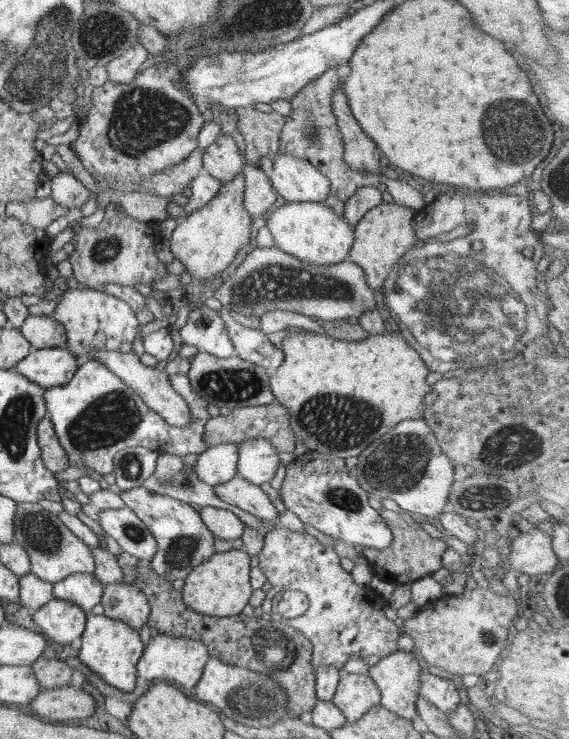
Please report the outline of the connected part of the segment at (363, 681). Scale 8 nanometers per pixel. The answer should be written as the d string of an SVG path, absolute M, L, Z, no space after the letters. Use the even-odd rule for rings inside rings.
M342 673L332 701L344 713L347 722L354 722L380 704L381 692L369 674Z

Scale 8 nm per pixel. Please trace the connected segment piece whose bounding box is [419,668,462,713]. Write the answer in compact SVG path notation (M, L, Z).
M427 668L421 669L419 694L445 713L452 712L462 696L461 691L456 689L452 681L431 675Z

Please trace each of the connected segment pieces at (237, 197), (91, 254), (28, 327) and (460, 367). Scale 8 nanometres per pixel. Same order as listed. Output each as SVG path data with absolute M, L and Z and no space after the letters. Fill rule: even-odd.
M238 174L232 180L224 182L212 200L188 214L182 223L177 223L169 239L170 250L174 257L183 262L186 272L193 279L212 284L214 276L216 277L216 274L224 276L228 266L236 260L238 252L250 246L248 243L252 242L250 228L253 217L243 205L244 191L244 174Z
M113 201L105 206L104 218L98 226L76 227L71 240L74 251L68 259L73 269L72 276L78 283L98 290L110 283L134 286L142 280L142 276L146 276L150 282L160 276L166 276L166 263L156 257L154 249L162 239L158 222L145 223L130 215L124 216L118 212L116 205Z
M36 310L24 319L20 332L28 339L32 349L68 348L67 334L61 322L53 316L37 315Z
M444 194L435 199L432 204L427 204L415 213L416 244L394 266L392 273L388 274L383 286L388 286L385 303L395 314L398 322L398 333L402 335L414 350L420 353L420 358L427 364L429 370L440 374L464 374L464 370L496 370L496 366L504 366L504 362L514 362L524 349L528 348L528 341L545 335L548 332L548 313L551 302L547 294L548 280L544 273L536 267L539 260L545 255L545 241L542 236L532 229L532 203L528 196L460 196L460 194ZM532 248L532 256L526 256L524 250Z

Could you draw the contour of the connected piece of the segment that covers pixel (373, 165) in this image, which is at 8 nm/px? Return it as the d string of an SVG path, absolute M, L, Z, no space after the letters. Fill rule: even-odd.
M343 86L332 95L332 110L337 120L343 144L343 159L354 169L362 172L376 172L382 179L380 169L380 150L376 144L362 132L348 104Z

